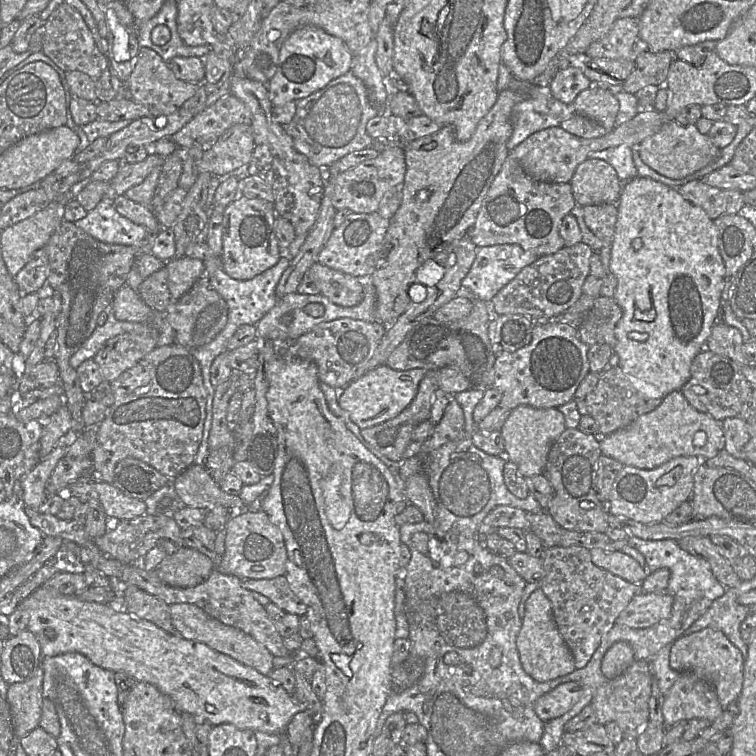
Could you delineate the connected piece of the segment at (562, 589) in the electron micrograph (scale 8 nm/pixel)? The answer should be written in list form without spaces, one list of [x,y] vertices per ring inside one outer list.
[[[581,546],[546,549],[543,566],[545,576],[540,589],[551,602],[557,629],[574,657],[575,668],[582,669],[604,635],[614,626],[619,614],[642,589],[640,584],[630,583],[597,567],[592,562],[590,550]]]

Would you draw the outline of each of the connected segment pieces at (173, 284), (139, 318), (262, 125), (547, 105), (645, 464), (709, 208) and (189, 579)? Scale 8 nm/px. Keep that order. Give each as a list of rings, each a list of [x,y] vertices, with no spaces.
[[[186,255],[168,261],[166,268],[169,291],[175,301],[183,297],[205,274],[204,262]]]
[[[127,284],[116,292],[111,308],[119,321],[145,322],[151,319],[153,313],[153,309],[143,301],[138,292]]]
[[[235,75],[230,77],[231,94],[239,98],[253,115],[254,151],[248,164],[248,174],[267,181],[275,192],[274,208],[277,216],[287,219],[296,235],[307,235],[315,225],[324,193],[323,171],[299,153],[293,139],[282,125],[273,119],[273,105],[266,84]]]
[[[538,84],[530,89],[530,95],[513,109],[513,133],[507,147],[512,151],[535,132],[560,126],[575,111],[572,104],[557,100],[548,84]]]
[[[673,391],[671,393],[669,393],[667,396],[665,396],[661,402],[661,404],[655,409],[653,410],[652,412],[650,413],[647,413],[647,414],[644,414],[644,415],[641,415],[640,417],[638,417],[634,422],[632,422],[630,425],[628,425],[627,427],[621,429],[621,430],[618,430],[608,436],[606,436],[604,439],[602,439],[600,441],[600,449],[601,449],[601,452],[602,452],[602,455],[604,456],[607,456],[609,458],[612,458],[618,462],[620,462],[623,466],[632,466],[632,467],[635,467],[635,468],[638,468],[638,469],[644,469],[644,470],[651,470],[651,469],[655,469],[659,466],[661,466],[662,464],[670,461],[671,459],[674,459],[674,458],[677,458],[677,457],[680,457],[680,456],[695,456],[697,457],[699,460],[700,460],[700,465],[701,465],[701,460],[702,459],[711,459],[713,457],[715,457],[722,449],[724,449],[724,431],[723,431],[723,428],[722,428],[722,422],[723,421],[717,421],[715,420],[714,418],[712,418],[710,415],[706,414],[706,413],[702,413],[702,412],[699,412],[698,410],[696,410],[695,408],[693,408],[689,403],[688,401],[685,399],[685,397],[683,396],[683,394],[680,392],[680,391]]]
[[[701,179],[689,181],[677,190],[685,200],[701,207],[711,220],[725,214],[738,214],[746,205],[743,192],[712,187]]]
[[[179,547],[168,554],[156,571],[165,584],[188,588],[204,582],[216,568],[214,562],[201,552],[190,547]]]

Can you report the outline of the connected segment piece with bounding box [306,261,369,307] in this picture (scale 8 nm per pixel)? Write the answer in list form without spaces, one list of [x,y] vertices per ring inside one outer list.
[[[319,261],[310,267],[306,276],[316,283],[320,294],[334,304],[343,307],[356,306],[361,302],[364,295],[363,279],[369,279],[345,274],[329,268]]]

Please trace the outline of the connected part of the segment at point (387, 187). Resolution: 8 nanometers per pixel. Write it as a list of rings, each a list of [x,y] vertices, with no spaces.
[[[395,143],[376,158],[334,176],[332,203],[336,211],[349,209],[353,213],[375,213],[387,193],[400,190],[406,175],[405,152],[402,143]]]

